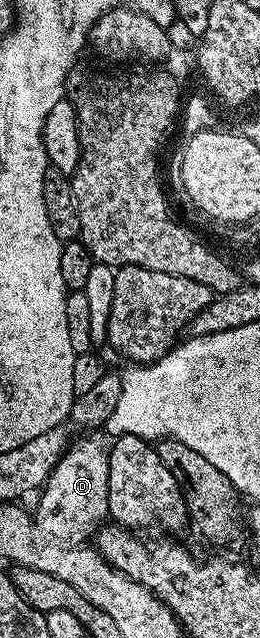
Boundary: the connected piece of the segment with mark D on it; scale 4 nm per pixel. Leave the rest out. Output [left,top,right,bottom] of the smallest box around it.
[33,434,110,545]

